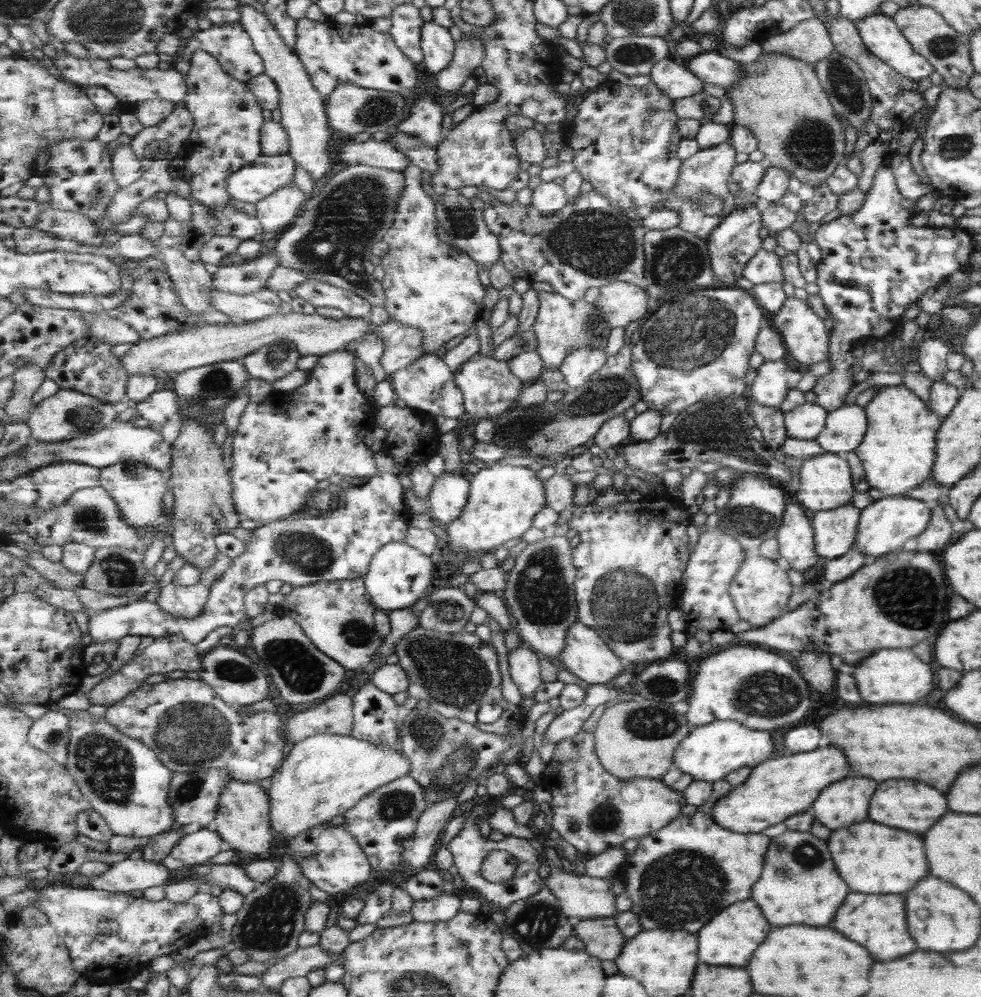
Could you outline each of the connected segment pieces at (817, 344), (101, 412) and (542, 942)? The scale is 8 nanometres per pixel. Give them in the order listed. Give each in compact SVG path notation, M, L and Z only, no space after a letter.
M785 298L779 311L771 317L768 325L781 337L785 351L793 356L794 360L801 364L815 364L826 360L827 348L829 348L829 332L825 330L825 320L815 316L806 302L797 298Z
M61 389L57 394L39 402L27 425L31 430L31 441L58 443L94 435L114 424L115 418L117 418L115 406L109 406L105 401L75 389Z
M548 887L537 892L535 896L514 902L510 907L500 909L506 923L502 930L510 934L521 946L524 954L539 952L541 948L559 948L574 932L574 920L561 908L559 899Z

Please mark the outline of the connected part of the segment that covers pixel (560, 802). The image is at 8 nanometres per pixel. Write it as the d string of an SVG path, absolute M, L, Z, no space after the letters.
M579 731L556 744L540 784L552 794L550 828L573 845L579 854L588 857L619 847L625 840L639 840L666 827L681 816L681 808L688 804L684 791L669 788L662 780L623 780L610 774L597 755L594 733L586 731Z

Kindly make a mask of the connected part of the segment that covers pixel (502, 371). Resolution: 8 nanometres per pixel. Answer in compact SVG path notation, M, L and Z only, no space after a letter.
M480 353L475 354L454 373L457 386L464 394L466 413L474 421L483 418L492 419L495 416L499 416L499 414L505 414L507 410L511 410L516 406L524 389L523 381L513 374L508 361L497 360L494 356L483 356Z

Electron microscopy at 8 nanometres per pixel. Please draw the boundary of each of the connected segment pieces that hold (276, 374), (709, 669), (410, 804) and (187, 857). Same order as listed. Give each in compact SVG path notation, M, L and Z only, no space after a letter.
M281 340L248 355L244 361L252 377L272 383L297 370L297 360L301 357L291 340Z
M735 644L733 648L705 656L691 681L687 720L697 725L713 720L734 720L755 730L773 730L797 722L809 708L807 696L811 688L807 688L803 677L789 661L765 650Z
M403 776L394 782L377 788L349 810L341 826L349 831L364 849L372 868L379 872L410 872L402 858L404 844L416 834L417 826L425 810L432 806L425 800L425 789L415 778Z
M213 827L201 828L186 834L163 859L163 864L170 870L179 870L183 866L205 864L221 852L223 838Z

